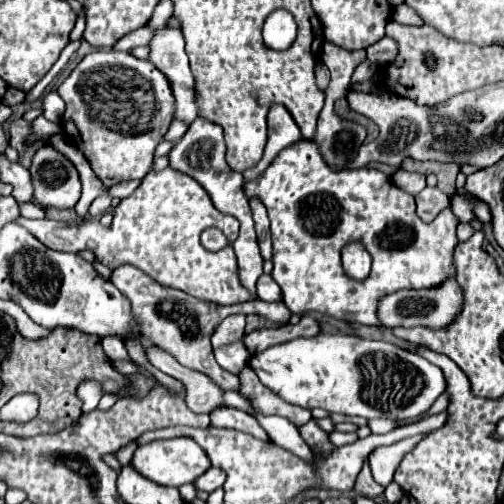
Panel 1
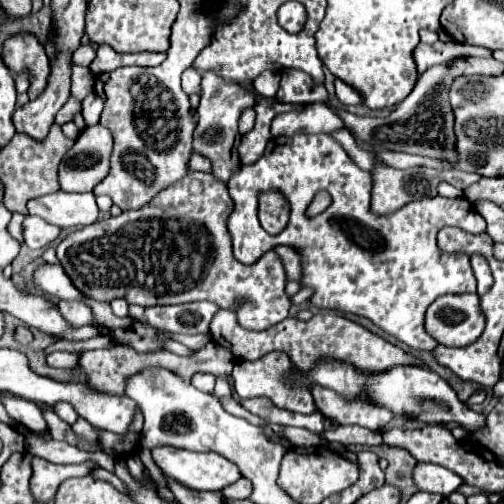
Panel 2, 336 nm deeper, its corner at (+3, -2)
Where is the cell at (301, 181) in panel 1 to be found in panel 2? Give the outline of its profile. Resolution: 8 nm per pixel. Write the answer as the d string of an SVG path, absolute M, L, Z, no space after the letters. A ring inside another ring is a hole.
M291 135L271 139L263 157L251 165L243 165L241 173L231 177L227 187L233 199L233 211L227 217L227 229L233 243L233 253L241 263L251 265L263 253L276 246L289 245L301 255L301 287L311 287L315 291L309 299L311 305L367 317L385 333L397 337L413 349L431 351L437 347L433 337L427 335L423 327L427 305L431 305L439 295L445 293L475 293L475 277L469 265L469 257L463 253L447 255L439 251L435 241L437 231L445 225L459 227L467 233L483 233L485 221L483 217L479 217L479 213L475 213L473 205L465 197L445 199L437 195L411 201L391 215L375 215L369 211L371 175L359 169L341 149L341 145L329 135ZM275 189L287 199L291 213L287 227L277 235L269 235L257 219L257 207L259 195ZM319 191L327 191L331 195L331 205L317 217L307 217L307 207Z

